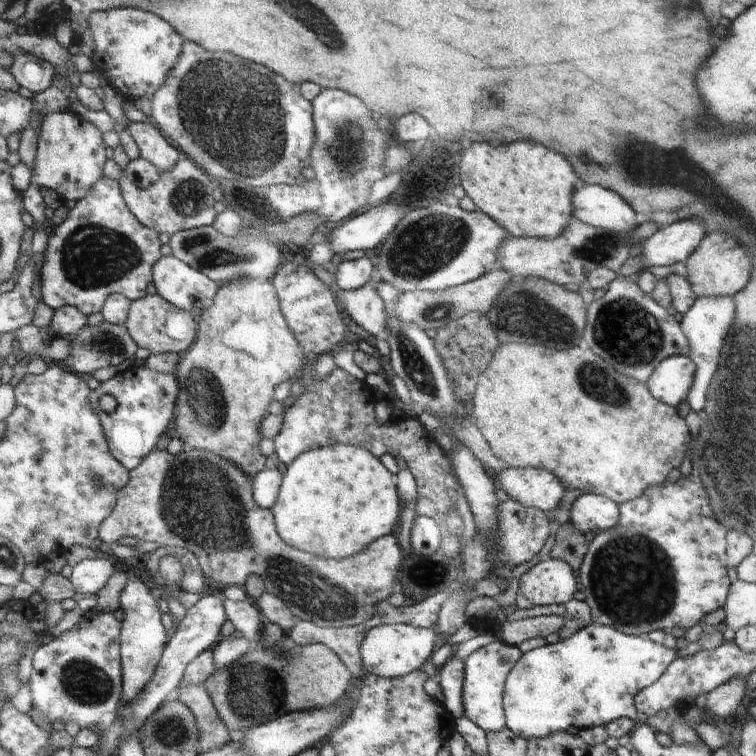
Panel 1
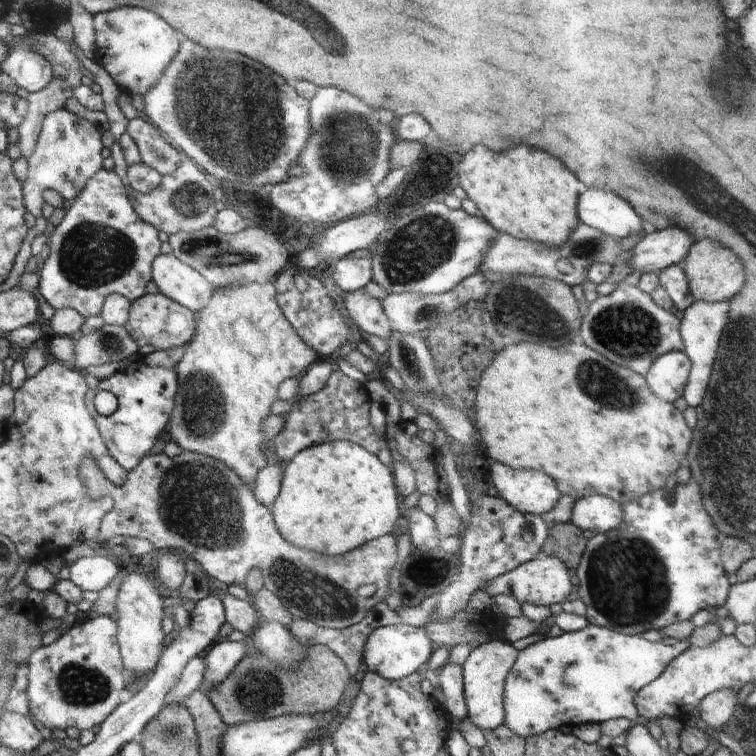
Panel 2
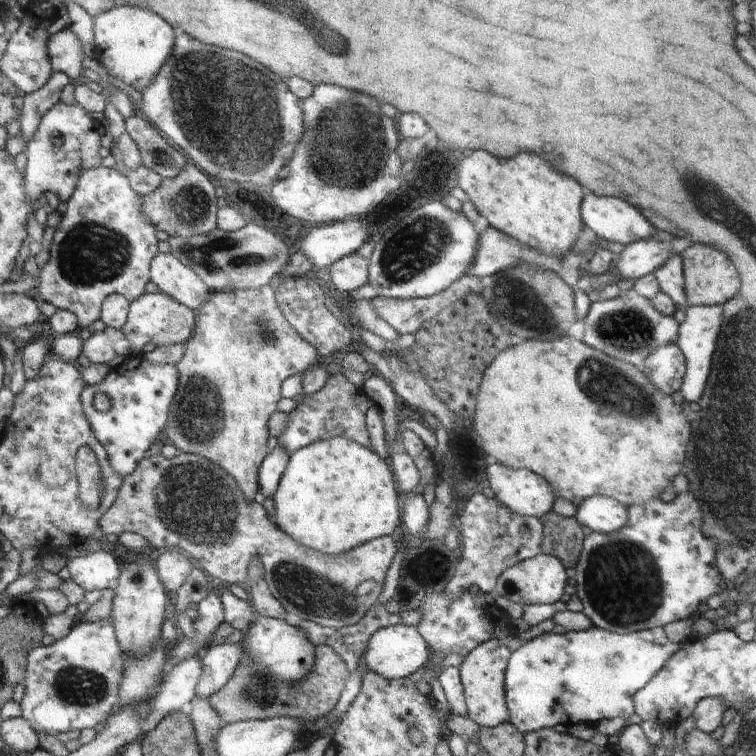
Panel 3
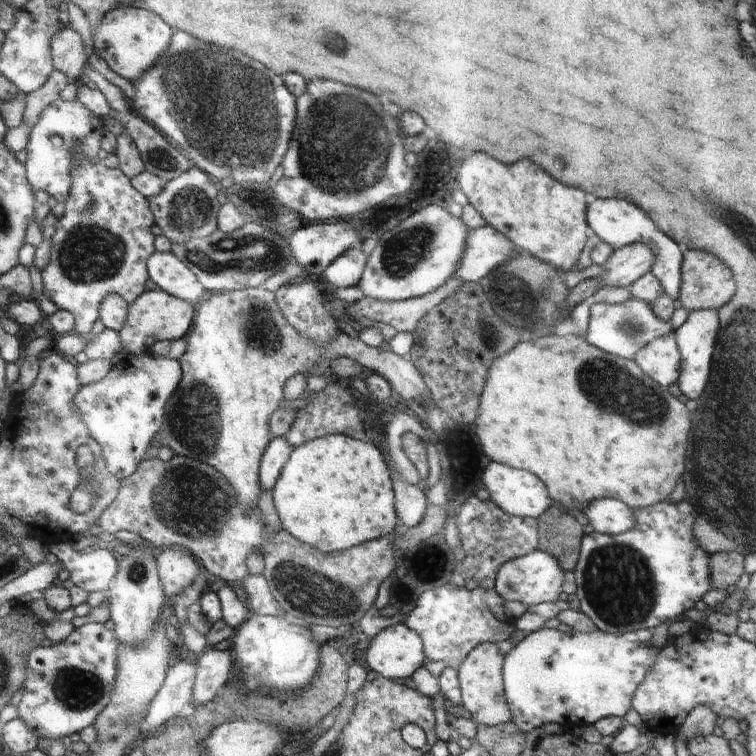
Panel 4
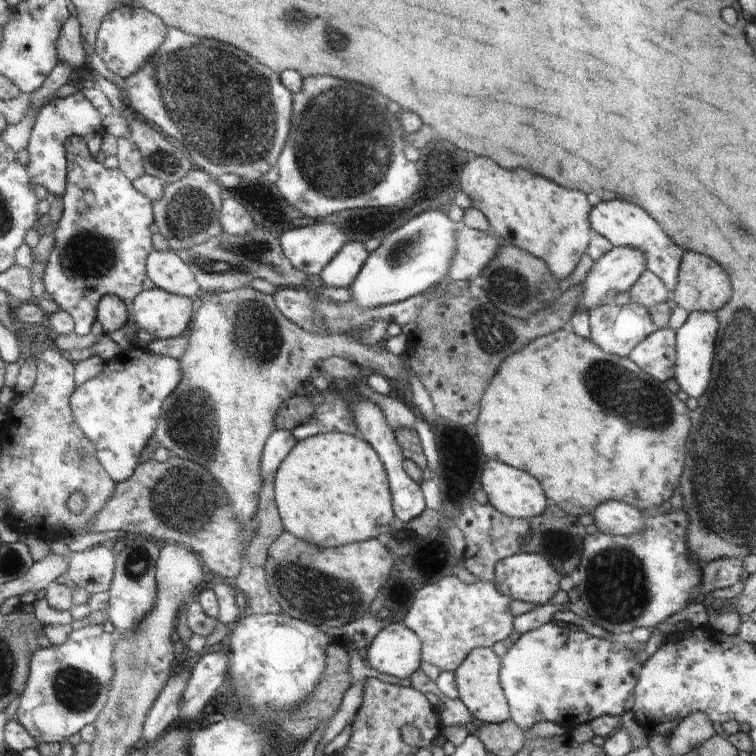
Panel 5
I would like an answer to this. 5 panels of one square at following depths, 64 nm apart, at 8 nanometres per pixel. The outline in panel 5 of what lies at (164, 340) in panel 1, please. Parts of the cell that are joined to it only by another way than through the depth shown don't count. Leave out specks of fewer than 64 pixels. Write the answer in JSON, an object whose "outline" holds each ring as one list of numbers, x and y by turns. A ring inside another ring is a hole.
{"outline":[[156,286,150,290,145,290,135,300,134,314,131,314,130,324,111,332,110,337,122,346,123,351,127,351,137,342,132,338,136,334,136,329,143,329,155,337,155,339,178,338,191,328,192,321,195,320,195,312,198,302,192,298,184,298,179,294,172,294]]}

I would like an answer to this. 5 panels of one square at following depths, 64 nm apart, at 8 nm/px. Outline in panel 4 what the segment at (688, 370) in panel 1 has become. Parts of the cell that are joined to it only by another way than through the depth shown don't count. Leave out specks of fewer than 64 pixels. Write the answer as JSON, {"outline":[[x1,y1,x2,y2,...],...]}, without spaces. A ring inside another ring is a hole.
{"outline":[[675,332,657,338,639,352,634,361,660,386,676,384,680,378,680,352]]}

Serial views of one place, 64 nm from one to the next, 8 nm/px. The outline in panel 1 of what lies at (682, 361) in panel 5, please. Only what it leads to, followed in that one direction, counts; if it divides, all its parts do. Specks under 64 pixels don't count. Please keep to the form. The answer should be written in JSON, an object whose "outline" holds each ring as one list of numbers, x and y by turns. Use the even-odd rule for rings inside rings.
{"outline":[[730,296,699,297,695,304,691,306,691,309,683,314,682,328,691,348,689,357,696,366,694,380,688,391,688,396,686,396,686,401,688,401,691,410,694,410,694,412,700,414,706,408,706,392,708,392,708,386,711,384,710,380,712,380,712,376,714,376,714,372,718,368,724,341,730,332,732,318,736,318,736,315,736,306,733,297]]}

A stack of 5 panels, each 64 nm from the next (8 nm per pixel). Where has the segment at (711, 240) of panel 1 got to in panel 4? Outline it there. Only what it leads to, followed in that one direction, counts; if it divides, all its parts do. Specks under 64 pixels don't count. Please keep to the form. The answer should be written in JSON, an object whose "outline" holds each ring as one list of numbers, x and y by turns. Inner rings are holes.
{"outline":[[698,250,684,252,683,286,678,297,684,309,719,309,730,302,734,288,732,274,724,262]]}

